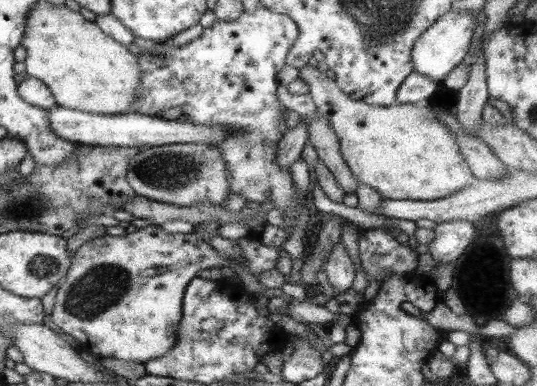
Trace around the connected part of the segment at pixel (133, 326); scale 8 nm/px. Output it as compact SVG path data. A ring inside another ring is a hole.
M158 225L147 226L124 236L102 235L82 244L71 256L71 265L64 283L56 292L52 321L66 334L73 336L91 354L99 358L115 358L130 362L148 362L170 353L176 346L182 320L183 296L192 278L205 268L230 267L240 278L242 288L255 295L266 295L267 286L260 284L248 268L219 255L197 234L166 233Z

